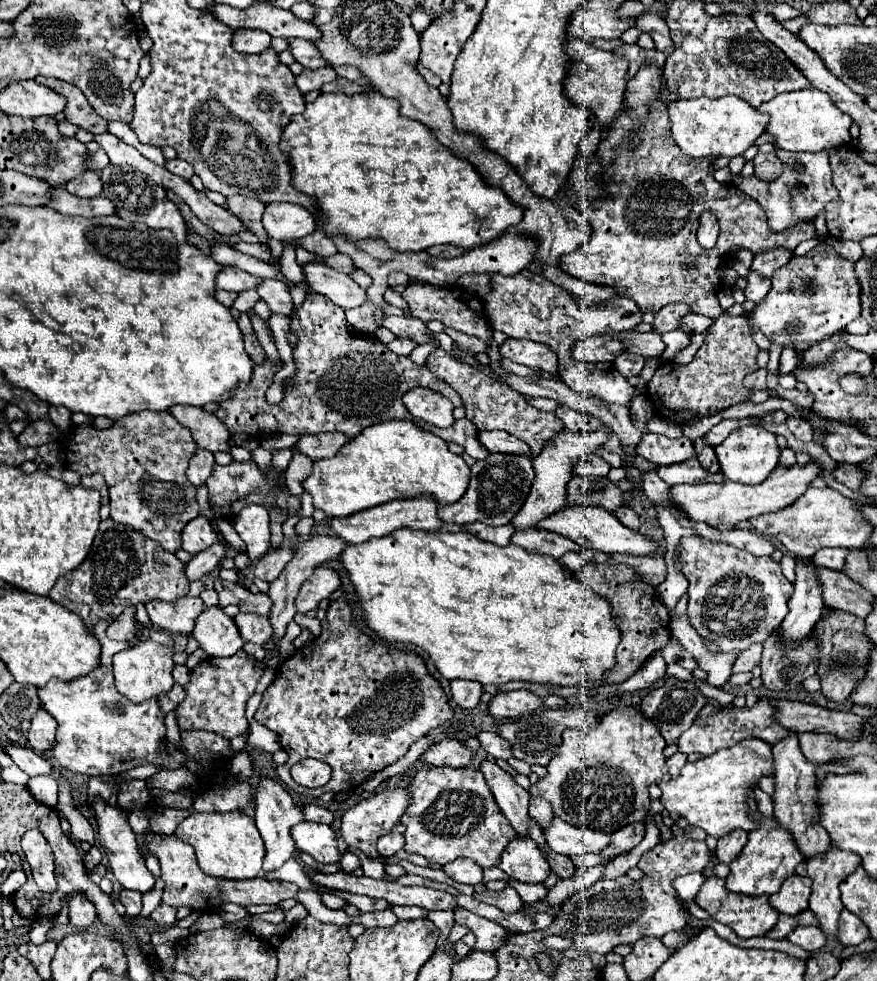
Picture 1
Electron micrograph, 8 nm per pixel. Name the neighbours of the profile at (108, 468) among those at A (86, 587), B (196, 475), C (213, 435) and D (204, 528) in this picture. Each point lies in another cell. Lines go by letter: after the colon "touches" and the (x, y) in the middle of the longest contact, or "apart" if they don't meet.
A: touches (142, 534)
B: touches (186, 469)
C: touches (186, 428)
D: touches (183, 528)

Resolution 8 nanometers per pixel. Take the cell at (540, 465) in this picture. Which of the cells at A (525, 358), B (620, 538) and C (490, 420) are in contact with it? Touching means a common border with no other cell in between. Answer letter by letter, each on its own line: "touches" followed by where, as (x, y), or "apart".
A: apart
B: touches (550, 514)
C: touches (539, 452)

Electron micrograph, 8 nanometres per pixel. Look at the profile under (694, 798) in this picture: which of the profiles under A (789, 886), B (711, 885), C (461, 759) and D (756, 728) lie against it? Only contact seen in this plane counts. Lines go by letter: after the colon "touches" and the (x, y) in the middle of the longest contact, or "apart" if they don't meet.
A: apart
B: apart
C: apart
D: touches (738, 743)

